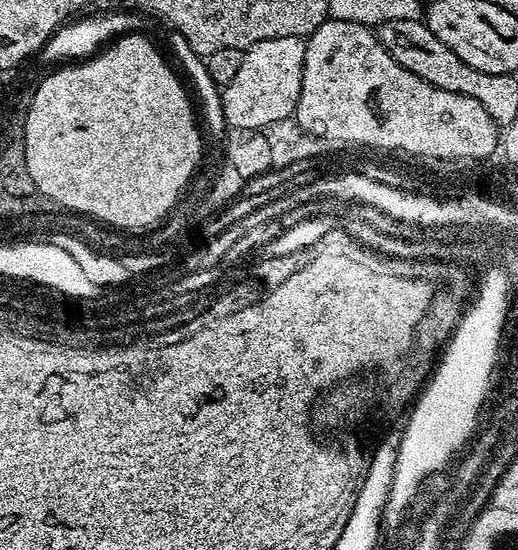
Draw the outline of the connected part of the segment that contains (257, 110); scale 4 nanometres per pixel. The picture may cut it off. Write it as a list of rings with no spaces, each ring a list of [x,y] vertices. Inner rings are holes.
[[[300,37],[267,39],[246,49],[235,79],[231,79],[231,83],[224,86],[221,95],[226,126],[235,129],[258,129],[284,117],[293,117],[301,90],[304,58],[305,41]]]

